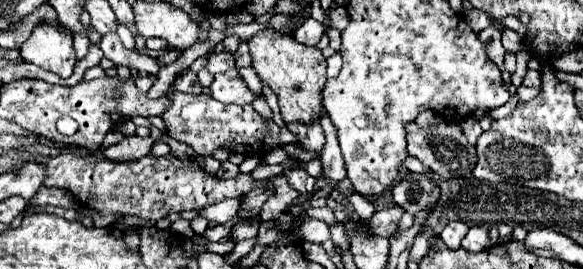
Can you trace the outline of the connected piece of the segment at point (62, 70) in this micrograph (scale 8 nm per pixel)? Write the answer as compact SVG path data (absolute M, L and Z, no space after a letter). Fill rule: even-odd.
M47 24L33 30L33 34L23 42L19 54L23 60L55 72L61 78L69 78L77 62L71 34L61 34Z

